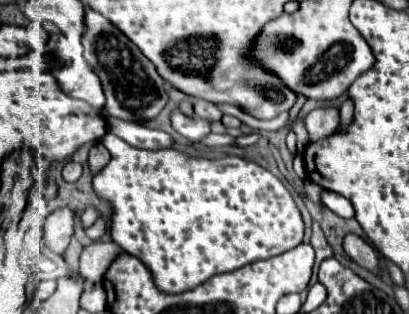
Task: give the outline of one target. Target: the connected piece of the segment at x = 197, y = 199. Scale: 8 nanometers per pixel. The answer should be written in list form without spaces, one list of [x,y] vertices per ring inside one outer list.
[[[110,132],[104,134],[102,144],[108,144],[112,158],[108,166],[94,174],[94,190],[114,206],[110,226],[112,240],[128,254],[146,262],[162,292],[186,292],[214,274],[230,272],[256,260],[292,250],[304,238],[302,214],[290,190],[280,178],[254,162],[246,162],[238,156],[224,156],[220,160],[192,158],[170,148],[140,150]]]

